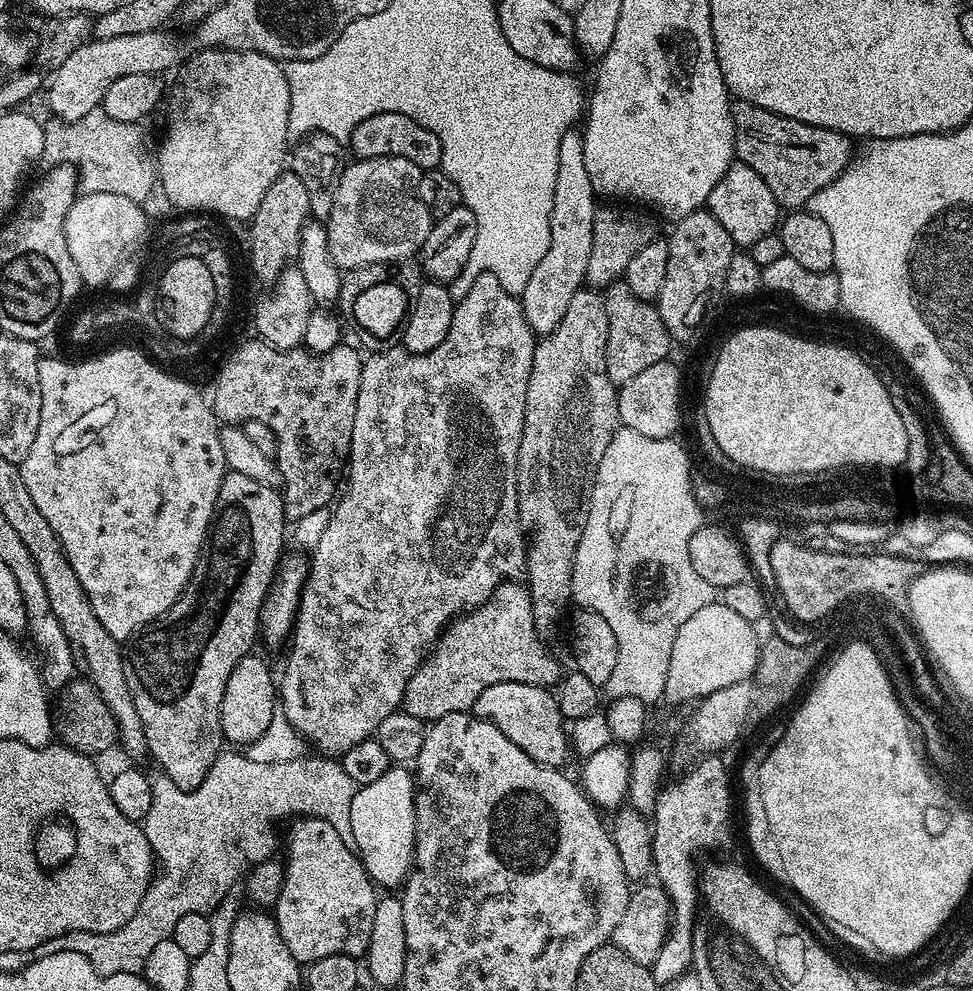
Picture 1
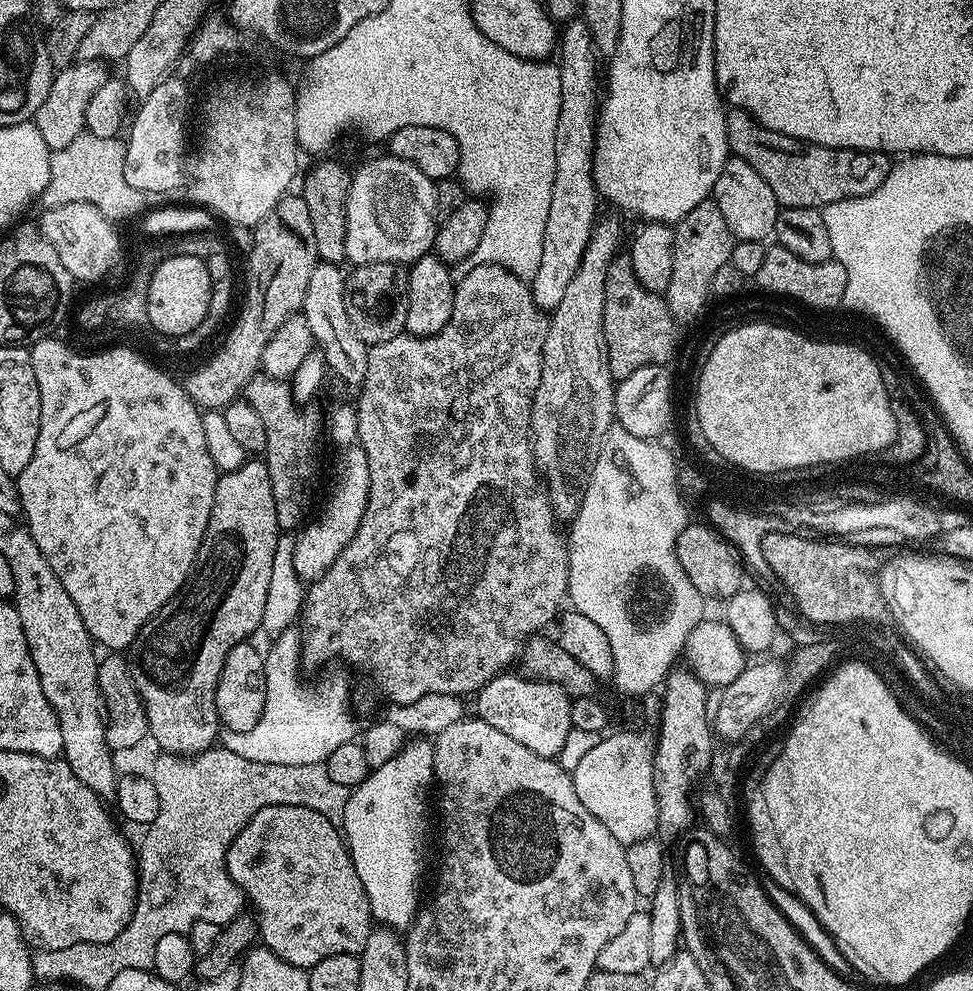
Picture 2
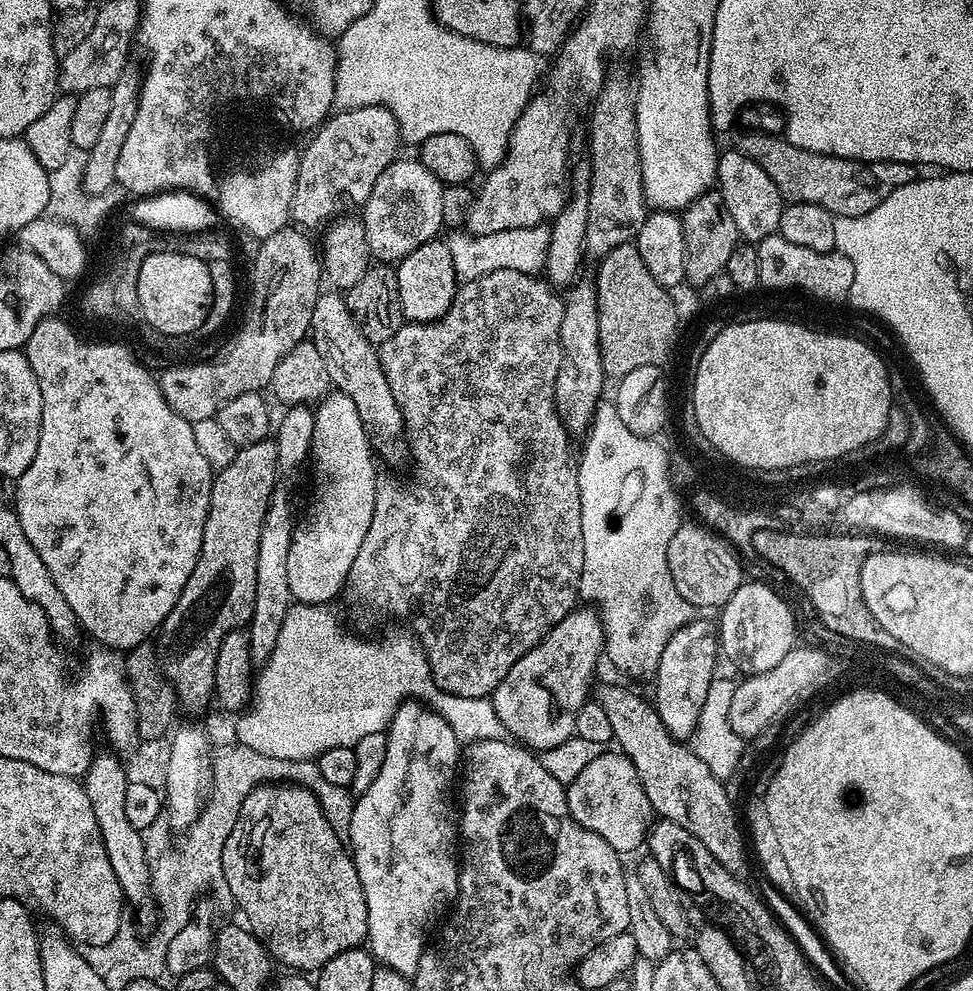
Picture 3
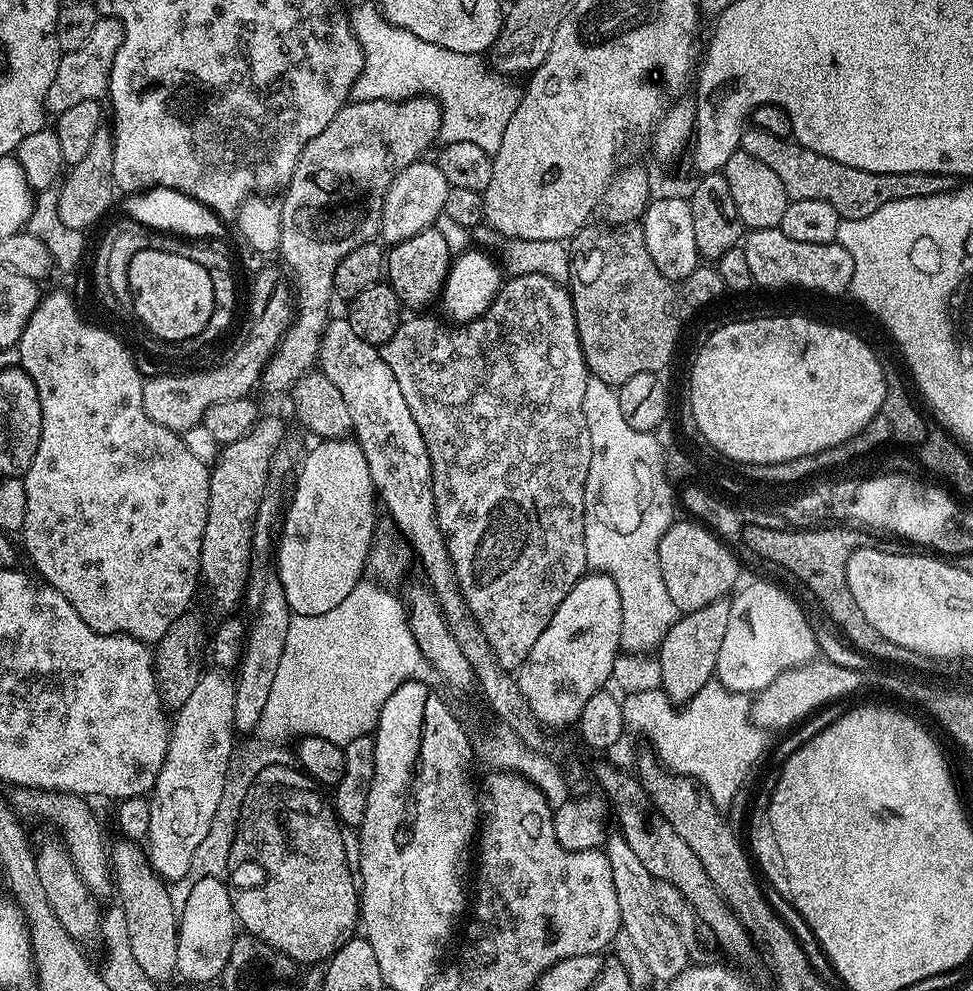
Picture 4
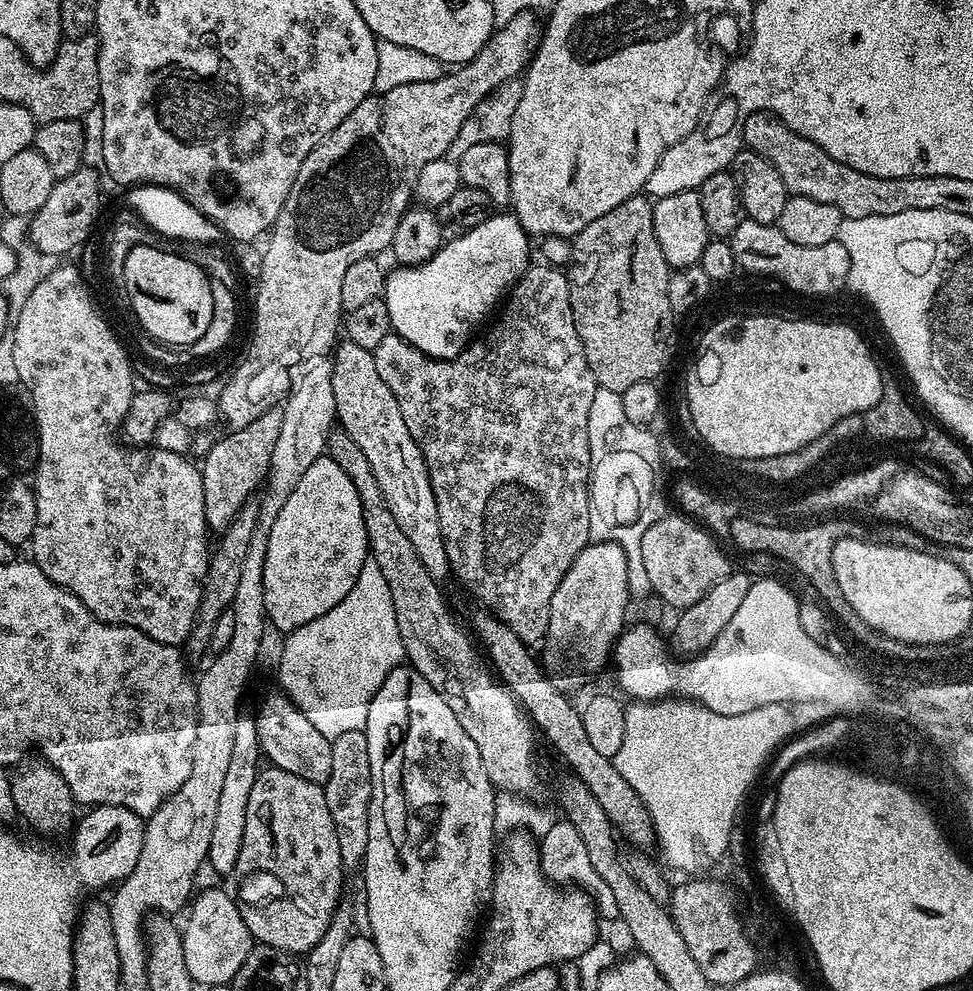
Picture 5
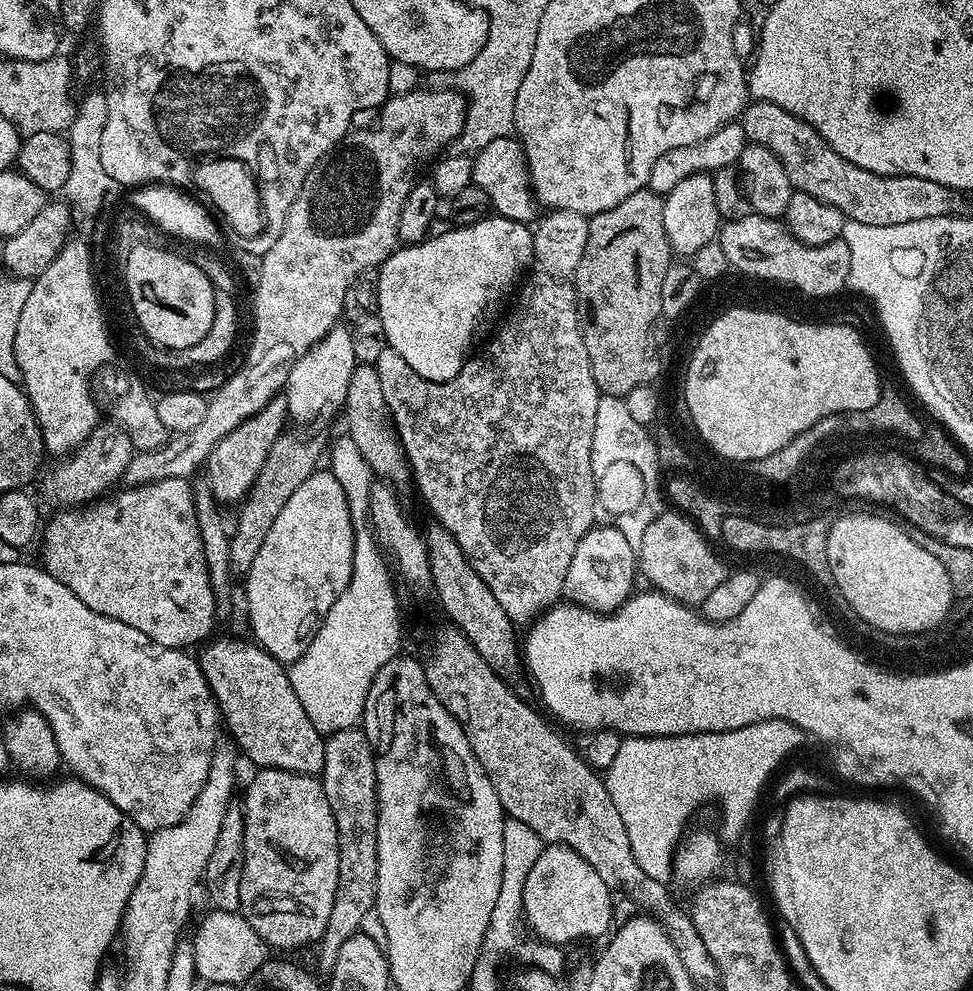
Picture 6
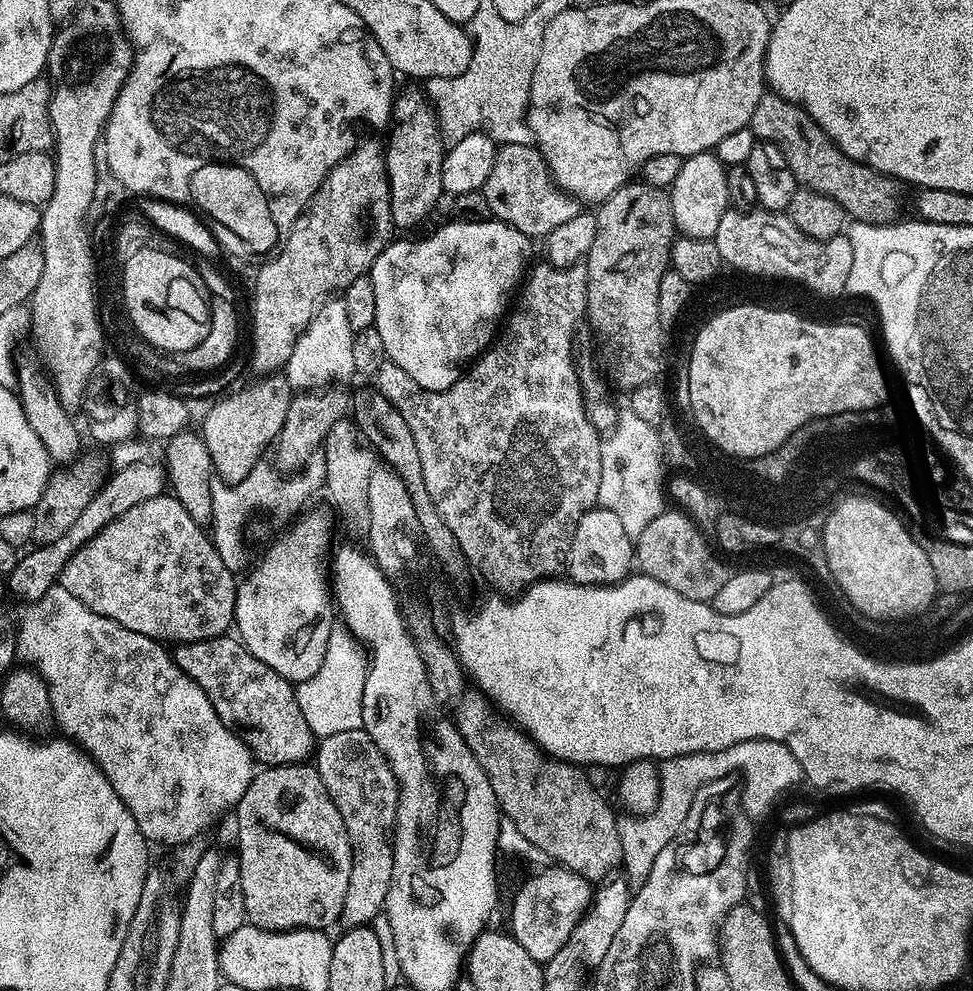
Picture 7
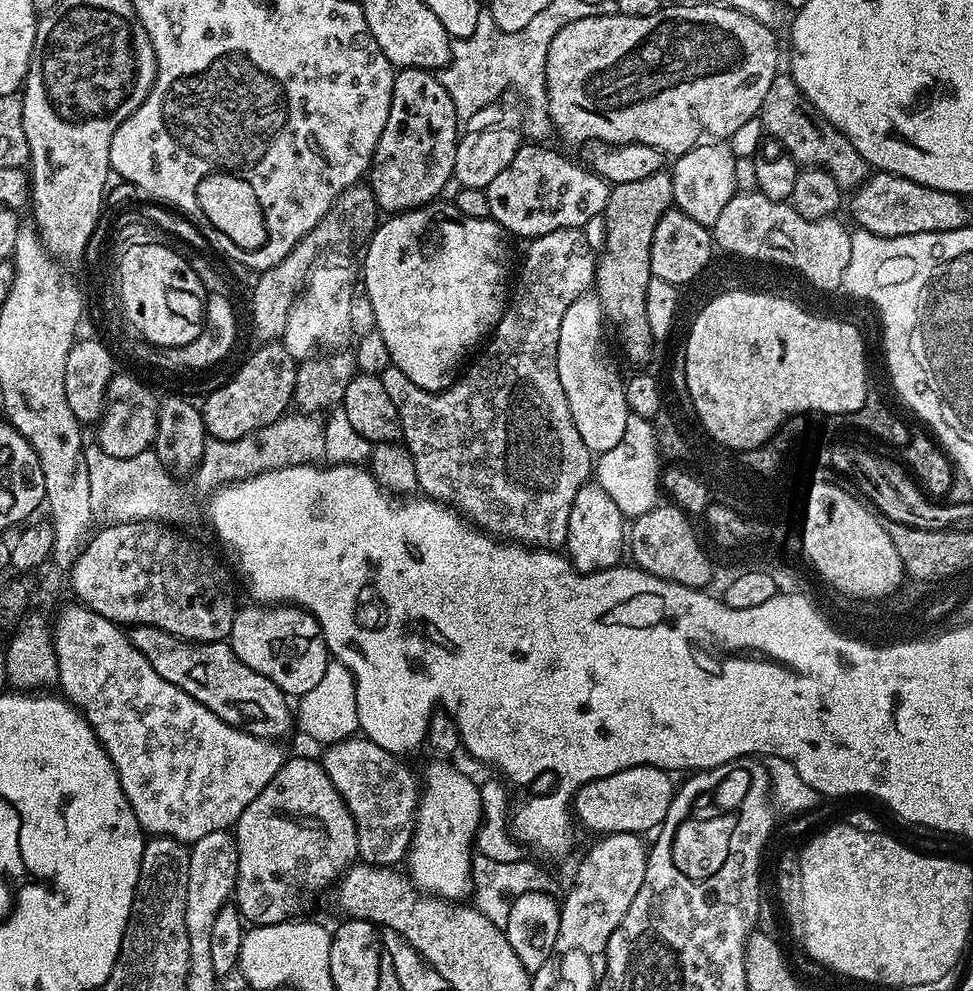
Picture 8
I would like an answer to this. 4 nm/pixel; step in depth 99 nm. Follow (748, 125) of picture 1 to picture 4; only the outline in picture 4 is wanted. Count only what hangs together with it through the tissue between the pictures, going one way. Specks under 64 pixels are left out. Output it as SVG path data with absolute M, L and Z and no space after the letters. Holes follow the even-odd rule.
M745 127L740 139L739 151L758 158L765 166L770 166L782 186L786 186L789 200L814 198L818 202L830 202L838 210L841 220L857 220L874 214L886 202L898 202L902 198L918 198L939 192L950 192L954 187L951 176L937 176L935 172L911 172L910 174L874 174L866 170L854 170L854 166L842 166L826 154L814 154L806 146L791 138L783 140L764 128Z

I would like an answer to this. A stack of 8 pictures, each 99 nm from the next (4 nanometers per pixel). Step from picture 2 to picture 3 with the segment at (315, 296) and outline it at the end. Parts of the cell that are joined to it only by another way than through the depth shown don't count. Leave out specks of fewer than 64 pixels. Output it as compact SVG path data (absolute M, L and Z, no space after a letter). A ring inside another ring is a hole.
M325 291L316 299L310 339L318 354L322 354L322 362L326 362L326 370L333 385L339 392L346 394L354 406L358 406L358 414L362 414L362 426L366 430L368 441L372 443L373 453L383 463L384 460L388 464L407 461L410 453L404 434L404 419L398 402L394 402L390 382L386 382L377 345L371 344L362 330L358 330L348 309L348 301L339 291Z

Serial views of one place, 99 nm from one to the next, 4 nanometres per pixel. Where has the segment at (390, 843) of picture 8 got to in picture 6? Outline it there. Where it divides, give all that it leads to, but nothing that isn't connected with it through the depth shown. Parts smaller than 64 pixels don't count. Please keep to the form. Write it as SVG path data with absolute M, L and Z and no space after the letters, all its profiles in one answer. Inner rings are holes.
M359 727L331 733L324 741L324 770L322 783L330 810L334 810L334 822L338 826L338 890L334 894L334 910L330 910L330 922L317 941L316 962L322 974L332 972L335 959L343 943L365 927L364 919L373 915L378 890L378 810L376 809L376 753L368 741L368 735Z

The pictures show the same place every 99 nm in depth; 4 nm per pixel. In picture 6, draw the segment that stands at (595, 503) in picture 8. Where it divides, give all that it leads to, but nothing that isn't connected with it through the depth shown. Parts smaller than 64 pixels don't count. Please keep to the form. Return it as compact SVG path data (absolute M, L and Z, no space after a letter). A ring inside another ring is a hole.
M593 526L578 542L570 570L566 570L563 599L593 612L610 613L623 606L633 595L632 583L638 580L638 552L622 530L611 526Z

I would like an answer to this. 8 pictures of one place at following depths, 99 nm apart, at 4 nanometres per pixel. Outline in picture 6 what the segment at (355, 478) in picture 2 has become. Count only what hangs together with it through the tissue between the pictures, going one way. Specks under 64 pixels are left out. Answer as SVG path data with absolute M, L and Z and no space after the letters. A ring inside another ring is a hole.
M331 470L314 471L310 474L310 478L306 478L306 482L302 482L302 486L298 486L298 490L294 490L294 494L290 494L290 502L286 502L286 506L282 506L278 518L274 518L274 526L270 526L269 532L266 533L266 539L263 540L258 555L254 558L254 566L250 566L248 575L243 577L244 600L248 603L248 624L252 627L251 639L259 644L261 648L265 648L281 664L291 666L298 658L302 658L302 654L306 654L310 642L316 637L316 631L320 629L321 620L330 610L330 606L334 606L334 602L340 597L342 590L346 590L353 570L354 530L352 529L350 506L346 500L346 490L342 490L342 482L338 482L338 478L334 478Z

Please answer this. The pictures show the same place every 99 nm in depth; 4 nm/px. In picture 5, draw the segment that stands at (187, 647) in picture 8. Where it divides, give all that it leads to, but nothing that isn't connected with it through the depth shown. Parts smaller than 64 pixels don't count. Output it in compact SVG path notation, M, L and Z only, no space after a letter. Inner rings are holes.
M275 690L260 704L260 713L255 713L255 719L258 730L258 742L260 751L267 763L273 768L281 768L290 774L298 774L298 778L306 778L306 782L324 785L330 778L330 769L334 763L334 750L332 741L326 738L326 734L318 731L313 724L298 710L298 706L292 704L292 699L284 695L283 691Z

